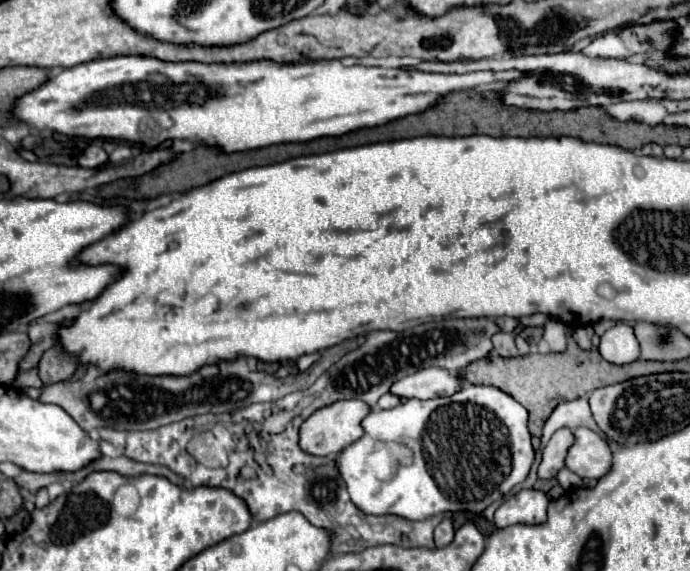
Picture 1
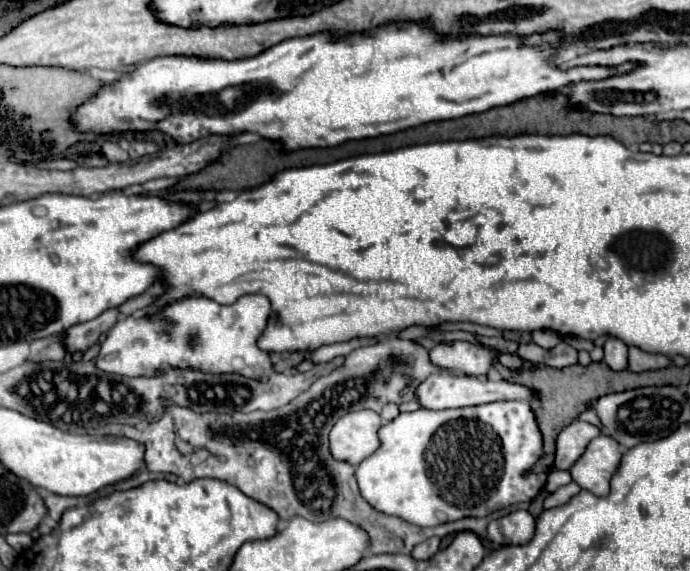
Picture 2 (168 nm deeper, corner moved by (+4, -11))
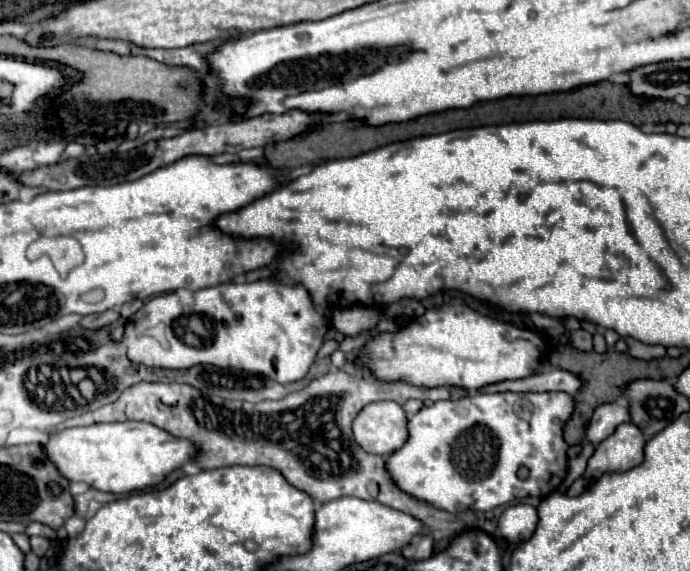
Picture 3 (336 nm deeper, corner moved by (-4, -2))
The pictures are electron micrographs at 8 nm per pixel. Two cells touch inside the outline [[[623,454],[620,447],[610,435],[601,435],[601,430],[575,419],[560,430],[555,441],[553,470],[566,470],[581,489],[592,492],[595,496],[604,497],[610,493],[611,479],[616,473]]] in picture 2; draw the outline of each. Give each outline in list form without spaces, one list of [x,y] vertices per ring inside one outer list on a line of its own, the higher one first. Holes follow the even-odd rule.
[[[578,419],[562,428],[555,441],[553,470],[569,471],[586,451],[587,444],[599,435],[601,435],[599,428]]]
[[[599,435],[587,444],[586,451],[569,468],[572,481],[581,489],[604,497],[610,493],[611,479],[623,454],[610,435]]]

